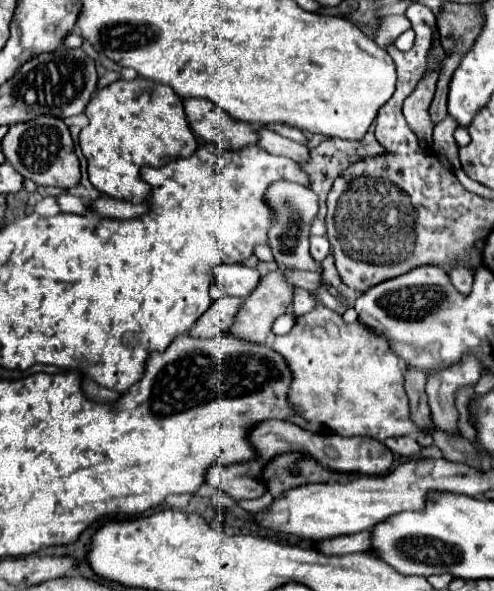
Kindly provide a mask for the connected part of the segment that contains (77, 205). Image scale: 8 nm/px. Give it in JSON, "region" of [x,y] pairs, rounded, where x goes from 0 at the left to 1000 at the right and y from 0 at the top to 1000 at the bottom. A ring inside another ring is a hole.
{"region":[[[121,328],[121,332],[109,332],[121,355],[126,359],[150,359],[150,362],[170,362],[174,359],[174,345],[166,335],[158,332],[142,332],[142,328]]]}

